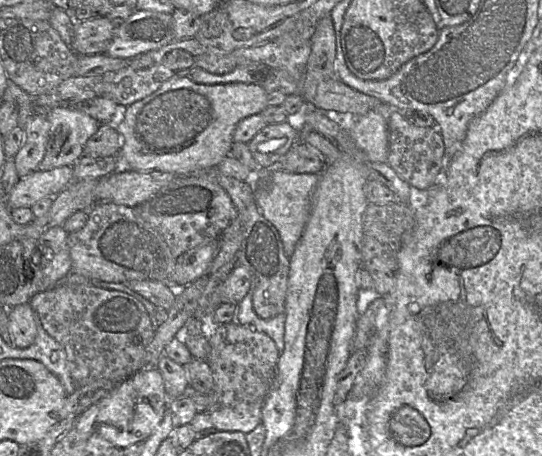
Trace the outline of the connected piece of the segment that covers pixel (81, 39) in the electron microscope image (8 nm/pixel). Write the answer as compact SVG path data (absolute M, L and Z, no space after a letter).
M107 17L75 21L72 50L79 55L104 54L113 38L115 26Z

